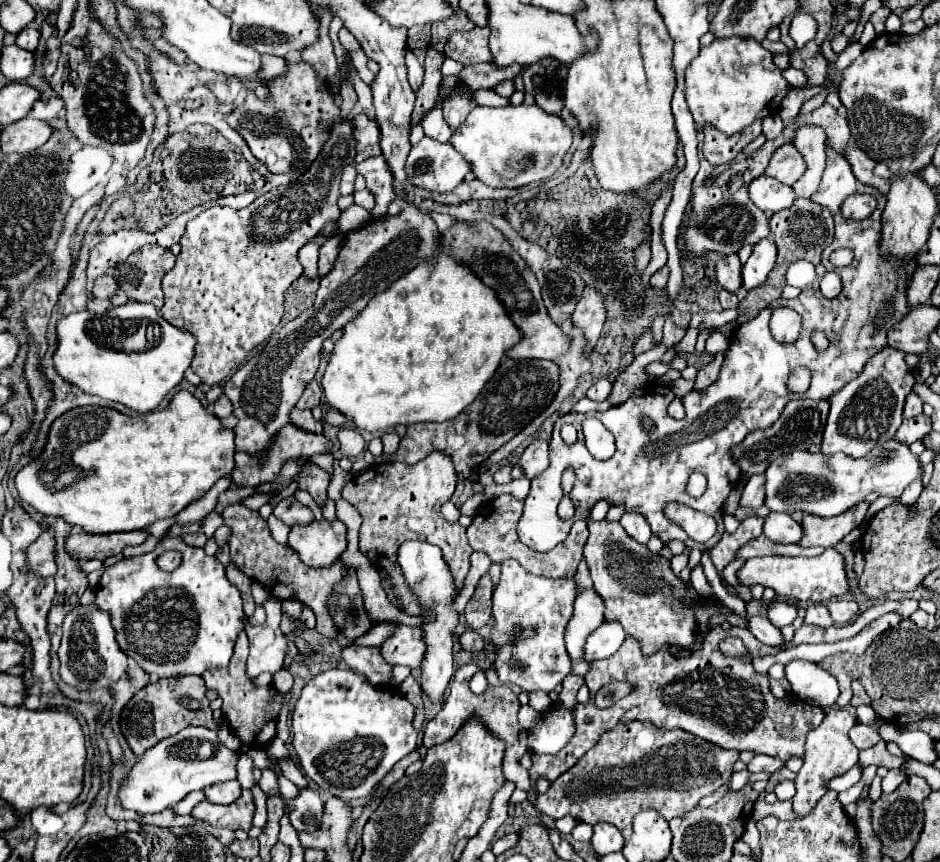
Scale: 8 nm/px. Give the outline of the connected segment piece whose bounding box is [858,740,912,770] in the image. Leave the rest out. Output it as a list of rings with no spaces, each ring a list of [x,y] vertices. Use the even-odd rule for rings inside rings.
[[[878,742],[874,748],[868,748],[868,750],[862,750],[860,752],[860,758],[858,758],[858,766],[860,770],[864,770],[866,766],[870,764],[876,764],[876,766],[886,766],[888,770],[892,768],[900,768],[904,762],[908,762],[912,758],[908,756],[894,756],[886,750],[886,742]]]

